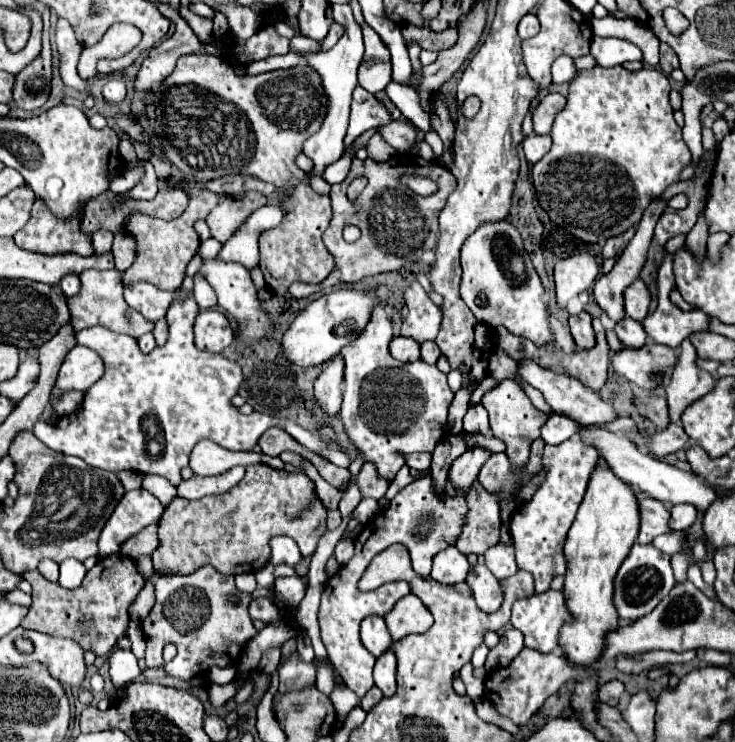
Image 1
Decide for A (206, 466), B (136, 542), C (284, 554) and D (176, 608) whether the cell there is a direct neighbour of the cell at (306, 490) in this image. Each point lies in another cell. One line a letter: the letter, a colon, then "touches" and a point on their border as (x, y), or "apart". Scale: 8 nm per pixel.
A: touches (252, 463)
B: touches (159, 540)
C: touches (289, 537)
D: touches (198, 569)

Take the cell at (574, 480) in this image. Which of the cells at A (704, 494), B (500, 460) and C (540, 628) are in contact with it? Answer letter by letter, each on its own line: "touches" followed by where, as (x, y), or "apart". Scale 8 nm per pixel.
A: touches (589, 445)
B: touches (511, 516)
C: touches (543, 592)

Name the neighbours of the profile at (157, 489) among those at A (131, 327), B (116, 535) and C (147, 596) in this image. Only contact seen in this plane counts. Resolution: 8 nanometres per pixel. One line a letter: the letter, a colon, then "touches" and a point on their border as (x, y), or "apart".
A: apart
B: touches (153, 496)
C: apart

